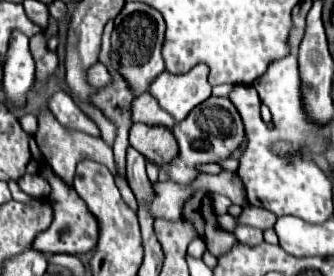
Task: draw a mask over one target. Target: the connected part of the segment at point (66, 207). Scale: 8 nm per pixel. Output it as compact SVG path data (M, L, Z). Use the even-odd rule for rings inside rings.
M46 166L40 172L48 184L52 186L52 194L48 196L52 208L54 208L54 220L50 224L48 230L44 230L42 234L36 234L32 248L40 250L42 254L56 254L56 252L64 252L64 254L84 254L90 252L96 246L98 240L98 222L96 218L90 214L90 210L86 208L84 200L76 194L76 190L68 188L54 172L50 166Z

